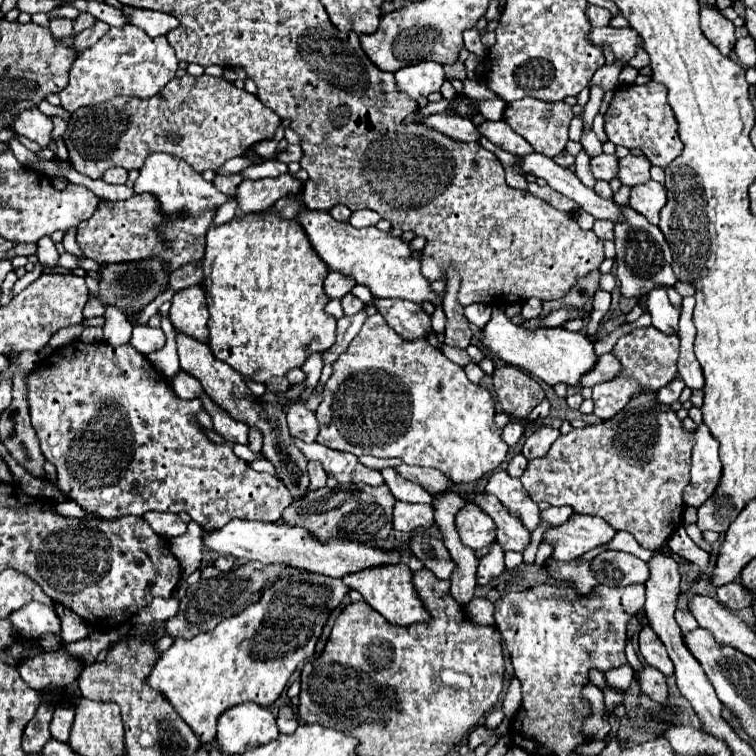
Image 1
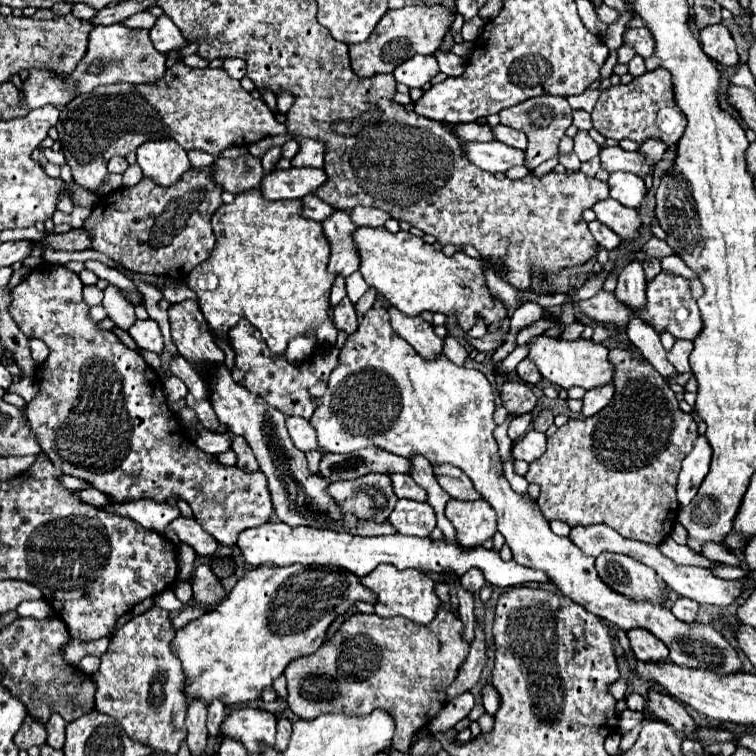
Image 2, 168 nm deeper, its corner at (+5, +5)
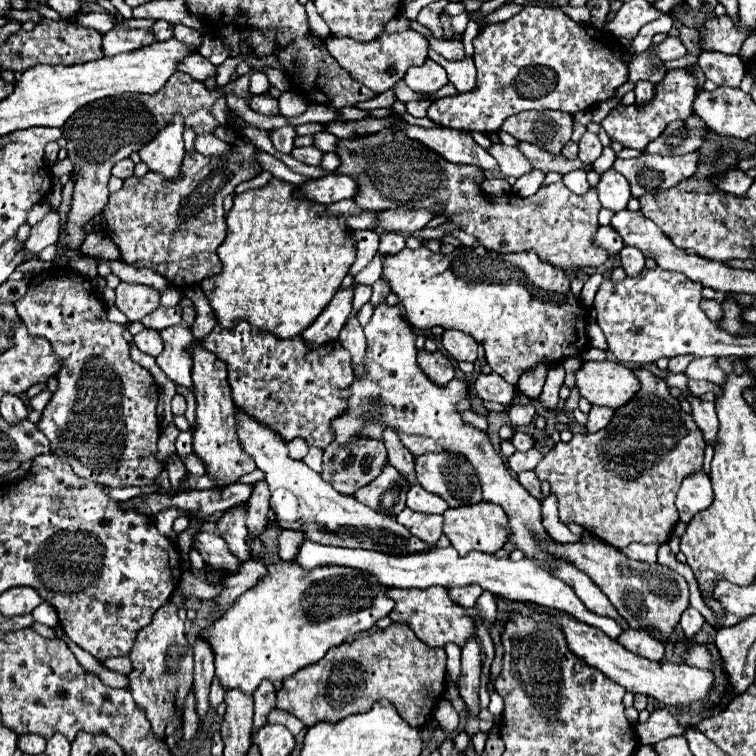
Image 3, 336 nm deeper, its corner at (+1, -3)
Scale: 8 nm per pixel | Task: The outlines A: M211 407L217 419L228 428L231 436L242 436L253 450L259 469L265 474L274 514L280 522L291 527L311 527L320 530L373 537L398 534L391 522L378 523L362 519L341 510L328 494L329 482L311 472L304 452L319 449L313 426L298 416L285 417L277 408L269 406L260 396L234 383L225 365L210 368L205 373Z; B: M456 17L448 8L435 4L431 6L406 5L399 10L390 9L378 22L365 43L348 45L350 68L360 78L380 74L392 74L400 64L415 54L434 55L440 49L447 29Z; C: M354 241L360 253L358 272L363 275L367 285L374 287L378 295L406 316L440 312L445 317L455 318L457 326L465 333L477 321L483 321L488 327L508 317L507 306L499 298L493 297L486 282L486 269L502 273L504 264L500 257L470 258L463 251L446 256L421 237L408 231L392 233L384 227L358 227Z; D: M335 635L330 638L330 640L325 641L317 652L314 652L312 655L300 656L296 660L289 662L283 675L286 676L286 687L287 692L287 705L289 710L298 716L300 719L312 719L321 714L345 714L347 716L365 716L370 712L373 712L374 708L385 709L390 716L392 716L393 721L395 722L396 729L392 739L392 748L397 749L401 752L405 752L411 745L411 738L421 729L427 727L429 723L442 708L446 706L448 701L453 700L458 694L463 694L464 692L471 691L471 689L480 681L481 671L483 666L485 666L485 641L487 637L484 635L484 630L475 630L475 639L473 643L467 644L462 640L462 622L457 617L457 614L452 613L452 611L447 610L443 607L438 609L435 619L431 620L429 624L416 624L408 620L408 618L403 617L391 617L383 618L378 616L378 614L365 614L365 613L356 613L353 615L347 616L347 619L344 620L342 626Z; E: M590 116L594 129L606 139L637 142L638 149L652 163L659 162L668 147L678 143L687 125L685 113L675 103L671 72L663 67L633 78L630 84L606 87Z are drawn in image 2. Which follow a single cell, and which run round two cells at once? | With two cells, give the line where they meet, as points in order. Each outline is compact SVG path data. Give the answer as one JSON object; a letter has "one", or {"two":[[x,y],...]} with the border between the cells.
{"A":{"two":[[286,417],[285,424],[288,436],[292,443],[303,452]]},"B":"one","C":"one","D":{"two":[[470,645],[455,678],[445,688],[445,695],[448,700]]},"E":{"two":[[640,145],[646,139],[655,138],[661,139],[668,146]]}}

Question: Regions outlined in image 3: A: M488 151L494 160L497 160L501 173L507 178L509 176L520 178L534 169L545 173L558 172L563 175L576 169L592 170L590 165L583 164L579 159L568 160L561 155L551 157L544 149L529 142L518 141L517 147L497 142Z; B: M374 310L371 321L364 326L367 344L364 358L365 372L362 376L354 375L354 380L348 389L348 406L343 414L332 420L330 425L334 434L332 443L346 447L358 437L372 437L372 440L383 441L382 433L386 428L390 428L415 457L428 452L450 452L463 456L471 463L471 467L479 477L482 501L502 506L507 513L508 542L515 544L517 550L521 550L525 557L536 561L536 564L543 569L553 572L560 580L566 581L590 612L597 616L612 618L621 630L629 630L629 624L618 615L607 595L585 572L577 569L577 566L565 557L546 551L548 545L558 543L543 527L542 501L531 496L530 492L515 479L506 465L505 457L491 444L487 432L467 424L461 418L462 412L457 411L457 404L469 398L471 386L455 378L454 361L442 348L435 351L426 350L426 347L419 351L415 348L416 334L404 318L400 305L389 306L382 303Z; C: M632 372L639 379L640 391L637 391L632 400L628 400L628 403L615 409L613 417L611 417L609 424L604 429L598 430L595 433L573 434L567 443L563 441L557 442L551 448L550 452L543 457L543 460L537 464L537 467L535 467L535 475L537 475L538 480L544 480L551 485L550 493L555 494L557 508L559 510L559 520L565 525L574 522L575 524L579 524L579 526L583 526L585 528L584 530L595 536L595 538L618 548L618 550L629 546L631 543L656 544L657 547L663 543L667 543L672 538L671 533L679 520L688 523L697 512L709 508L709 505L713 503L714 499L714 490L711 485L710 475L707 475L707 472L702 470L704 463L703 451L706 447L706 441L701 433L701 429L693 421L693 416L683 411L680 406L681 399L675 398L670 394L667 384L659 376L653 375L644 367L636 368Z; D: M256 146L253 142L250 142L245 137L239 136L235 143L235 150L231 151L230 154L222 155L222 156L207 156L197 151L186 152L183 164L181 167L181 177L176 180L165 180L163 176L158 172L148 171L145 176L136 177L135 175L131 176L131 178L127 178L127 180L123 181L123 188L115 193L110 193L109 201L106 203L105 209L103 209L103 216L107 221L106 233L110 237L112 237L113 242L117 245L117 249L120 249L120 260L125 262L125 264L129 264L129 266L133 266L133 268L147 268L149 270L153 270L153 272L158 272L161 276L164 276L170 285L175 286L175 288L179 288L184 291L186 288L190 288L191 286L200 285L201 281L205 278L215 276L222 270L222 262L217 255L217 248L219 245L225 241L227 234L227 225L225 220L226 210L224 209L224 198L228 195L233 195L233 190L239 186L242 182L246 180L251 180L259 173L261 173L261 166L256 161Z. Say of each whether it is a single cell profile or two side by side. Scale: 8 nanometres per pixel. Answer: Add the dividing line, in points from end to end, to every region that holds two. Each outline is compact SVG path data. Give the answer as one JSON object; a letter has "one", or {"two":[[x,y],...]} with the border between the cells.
{"A":{"two":[[516,148],[524,155],[533,169]]},"B":{"two":[[418,351],[416,354],[418,366],[433,382],[442,385],[454,378]]},"C":{"two":[[701,469],[691,471],[678,487],[674,503],[680,519]]},"D":"one"}

